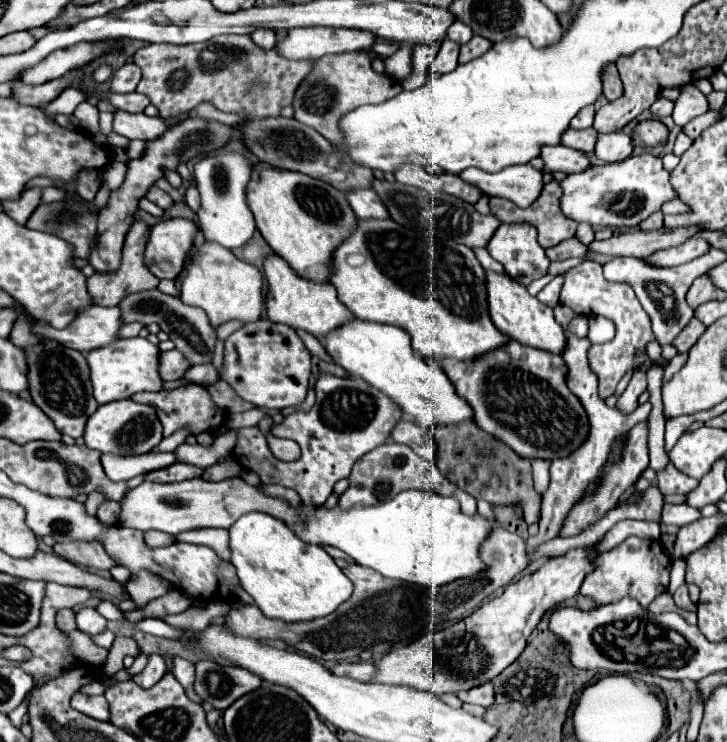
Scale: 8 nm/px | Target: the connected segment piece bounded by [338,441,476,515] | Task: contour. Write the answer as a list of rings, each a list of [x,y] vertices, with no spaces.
[[[384,443],[376,447],[374,451],[366,453],[362,459],[358,459],[352,467],[352,473],[348,477],[350,487],[346,493],[340,495],[340,509],[350,509],[352,505],[378,505],[388,499],[394,499],[404,489],[430,489],[434,493],[440,493],[444,497],[454,497],[460,501],[460,511],[466,515],[476,515],[476,499],[464,491],[460,491],[454,483],[448,483],[444,475],[440,475],[436,463],[430,463],[416,455],[410,447],[400,443]]]

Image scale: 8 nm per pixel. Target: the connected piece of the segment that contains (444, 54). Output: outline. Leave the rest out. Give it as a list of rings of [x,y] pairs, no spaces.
[[[444,39],[442,47],[438,49],[438,55],[436,55],[434,63],[432,63],[432,71],[436,75],[454,71],[454,67],[458,67],[458,49],[460,49],[460,45],[452,43],[450,39]]]

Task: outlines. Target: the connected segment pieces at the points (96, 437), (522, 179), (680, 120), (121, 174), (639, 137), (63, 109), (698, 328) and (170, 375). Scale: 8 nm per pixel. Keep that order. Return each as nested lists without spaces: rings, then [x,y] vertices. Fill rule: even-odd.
[[[132,399],[112,401],[100,405],[86,421],[84,443],[90,449],[112,455],[144,455],[150,453],[162,441],[162,425],[156,417],[156,411],[150,405],[134,403]]]
[[[532,165],[506,167],[498,173],[486,173],[480,169],[464,169],[460,179],[478,187],[490,197],[504,197],[516,203],[518,207],[528,207],[542,187],[542,171]]]
[[[694,83],[690,85],[684,85],[682,87],[682,93],[680,97],[674,101],[674,113],[672,113],[672,119],[678,127],[686,125],[690,119],[706,113],[710,107],[708,107],[708,99],[696,89]]]
[[[112,161],[112,163],[104,169],[104,177],[102,177],[102,181],[108,183],[110,189],[118,189],[118,187],[124,183],[124,179],[126,179],[126,169],[128,169],[128,167],[126,167],[124,163]]]
[[[646,119],[640,121],[632,131],[632,143],[644,147],[664,145],[668,141],[668,129],[660,119]]]
[[[68,87],[68,89],[64,89],[52,103],[48,103],[48,105],[44,107],[44,115],[46,115],[48,119],[54,119],[54,117],[60,115],[60,113],[70,115],[70,113],[74,113],[74,109],[78,107],[78,103],[82,103],[82,101],[86,101],[84,91],[74,89],[74,87]]]
[[[692,319],[686,327],[684,327],[684,331],[674,339],[674,345],[676,345],[676,349],[678,351],[688,351],[696,341],[698,341],[698,337],[704,333],[704,325],[698,321],[698,319]]]
[[[176,349],[164,351],[158,355],[158,373],[160,373],[162,381],[180,379],[188,367],[190,367],[188,361],[184,357],[180,357],[180,353]]]

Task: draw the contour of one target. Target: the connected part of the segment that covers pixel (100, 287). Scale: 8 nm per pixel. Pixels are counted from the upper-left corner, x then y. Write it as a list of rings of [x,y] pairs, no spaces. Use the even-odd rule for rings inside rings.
[[[134,221],[126,233],[126,239],[124,239],[124,251],[122,251],[122,267],[114,273],[94,273],[90,279],[88,279],[88,293],[92,295],[94,299],[94,305],[118,305],[124,297],[132,295],[132,293],[138,293],[138,291],[148,291],[148,289],[156,289],[160,279],[156,275],[150,273],[150,269],[146,267],[144,263],[144,249],[146,249],[146,243],[148,243],[148,237],[150,237],[150,227],[144,223],[144,221]]]

